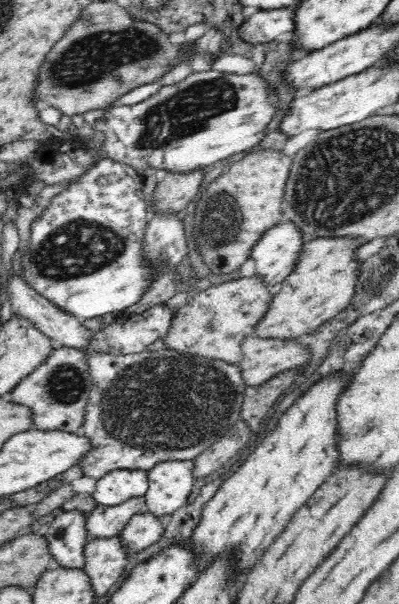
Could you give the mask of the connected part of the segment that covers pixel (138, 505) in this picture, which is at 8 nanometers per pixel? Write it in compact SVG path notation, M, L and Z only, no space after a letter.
M134 497L118 506L96 506L87 514L86 537L110 538L117 536L124 530L132 516L146 511L144 497Z

